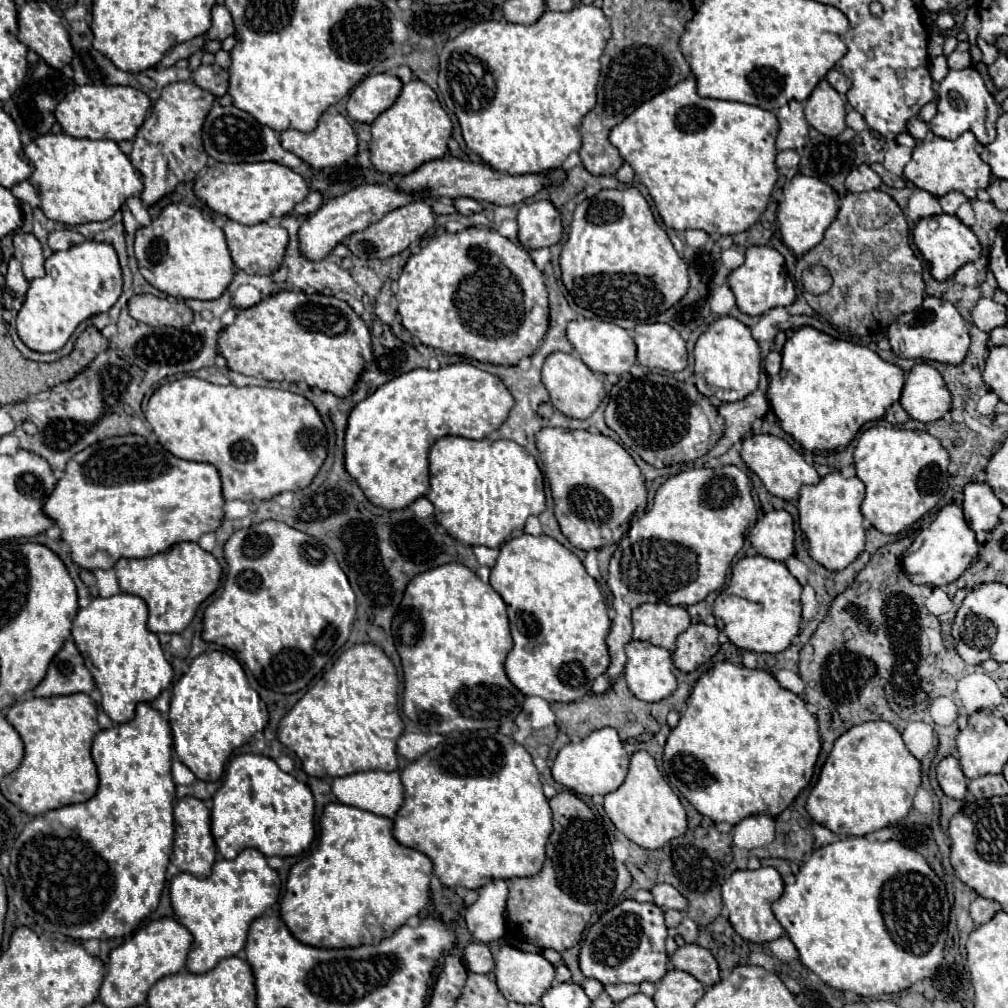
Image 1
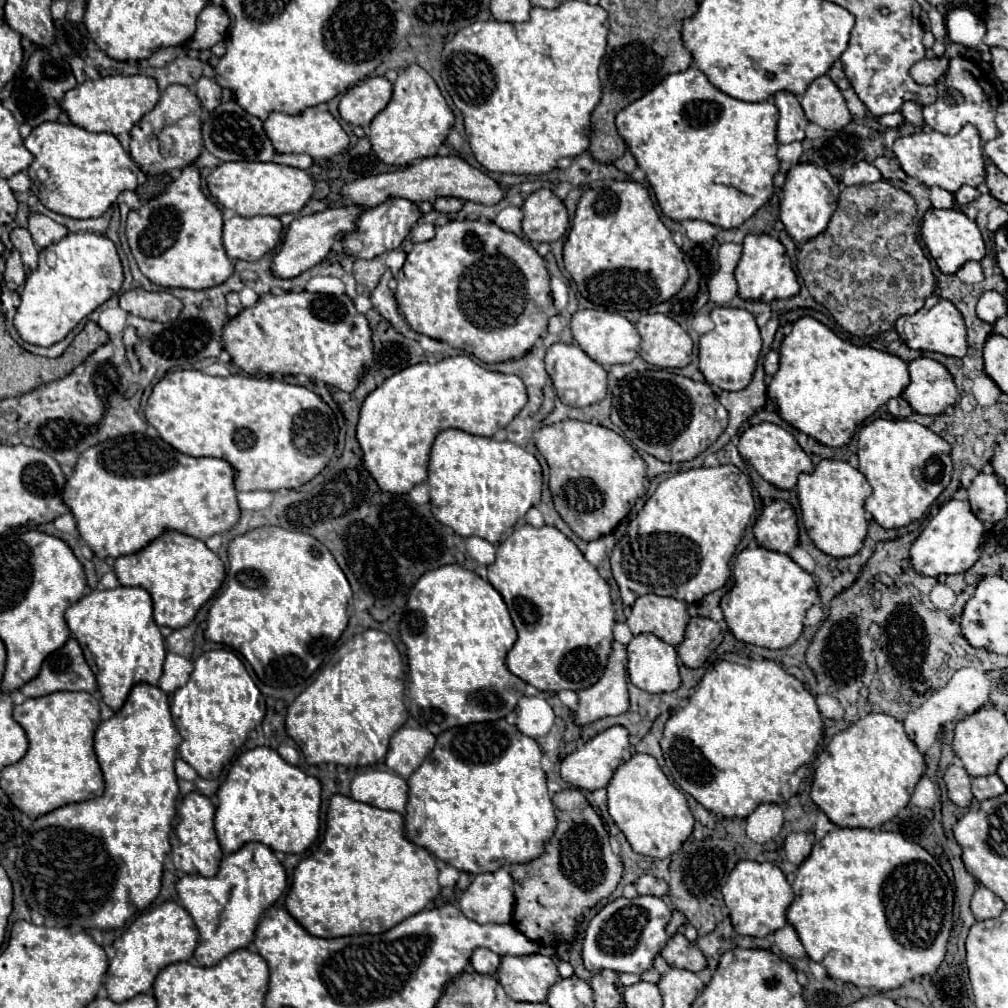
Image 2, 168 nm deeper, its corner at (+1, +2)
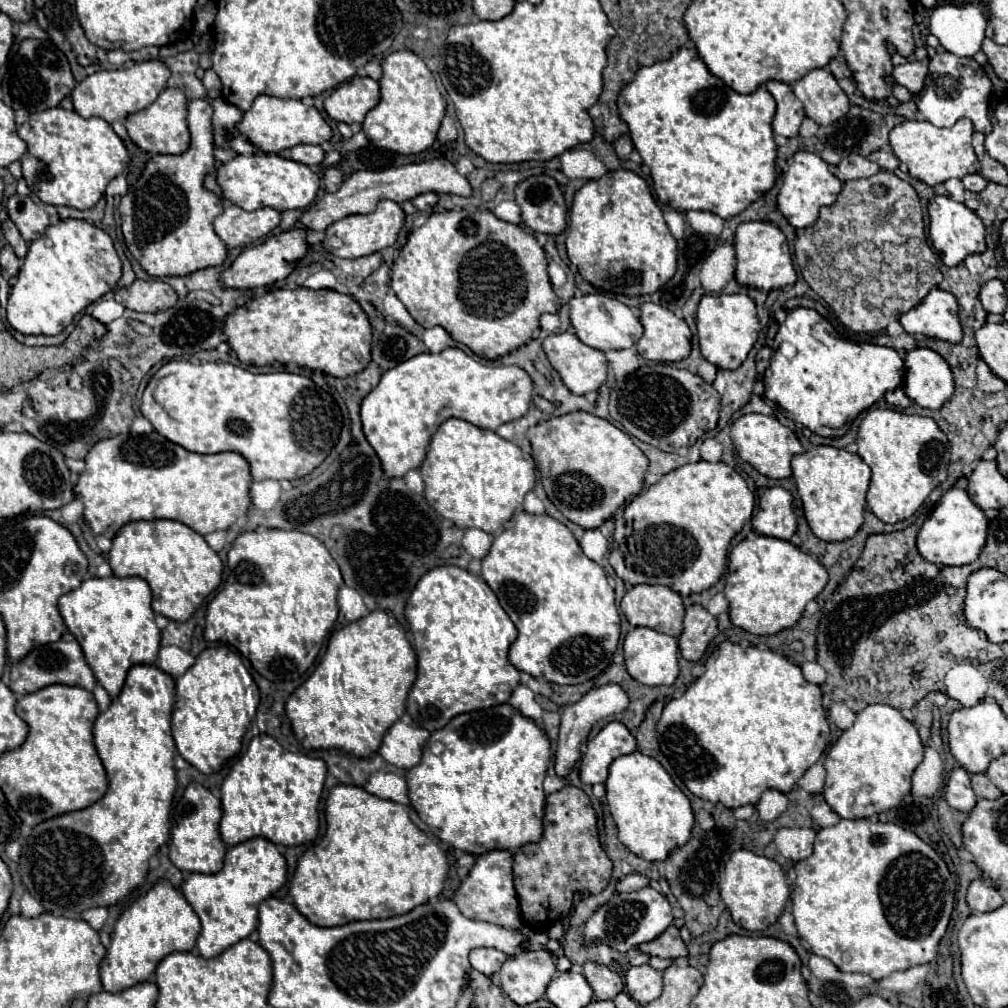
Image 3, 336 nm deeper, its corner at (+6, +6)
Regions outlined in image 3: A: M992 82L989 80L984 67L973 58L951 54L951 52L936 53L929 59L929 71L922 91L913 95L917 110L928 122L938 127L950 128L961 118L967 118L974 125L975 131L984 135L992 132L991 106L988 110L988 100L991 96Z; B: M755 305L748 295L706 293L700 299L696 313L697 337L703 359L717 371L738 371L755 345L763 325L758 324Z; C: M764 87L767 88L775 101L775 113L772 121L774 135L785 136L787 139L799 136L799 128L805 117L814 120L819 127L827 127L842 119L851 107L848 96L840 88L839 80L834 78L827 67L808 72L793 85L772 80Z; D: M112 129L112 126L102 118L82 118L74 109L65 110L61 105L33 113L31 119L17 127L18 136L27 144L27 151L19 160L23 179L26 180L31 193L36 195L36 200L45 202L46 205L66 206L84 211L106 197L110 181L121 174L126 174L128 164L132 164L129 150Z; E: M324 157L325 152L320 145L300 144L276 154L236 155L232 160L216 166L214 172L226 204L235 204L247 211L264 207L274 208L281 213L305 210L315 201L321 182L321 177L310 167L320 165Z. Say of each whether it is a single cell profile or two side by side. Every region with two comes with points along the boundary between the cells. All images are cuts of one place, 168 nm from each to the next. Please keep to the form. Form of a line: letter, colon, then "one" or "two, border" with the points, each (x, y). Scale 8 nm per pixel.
A: one
B: one
C: two, border (791, 85), (795, 97), (802, 104), (805, 116)
D: one
E: two, border (278, 154), (288, 159), (305, 163), (309, 167)

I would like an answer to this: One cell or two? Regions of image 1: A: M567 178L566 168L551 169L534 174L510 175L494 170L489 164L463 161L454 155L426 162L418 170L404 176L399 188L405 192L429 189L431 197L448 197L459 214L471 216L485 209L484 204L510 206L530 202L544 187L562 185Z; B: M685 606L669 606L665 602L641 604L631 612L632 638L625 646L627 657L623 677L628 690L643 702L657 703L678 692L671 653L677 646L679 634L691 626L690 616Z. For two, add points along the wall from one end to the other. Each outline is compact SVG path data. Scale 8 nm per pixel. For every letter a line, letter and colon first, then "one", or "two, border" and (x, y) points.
A: two, border (453, 199), (459, 196), (473, 197), (483, 204)
B: two, border (633, 640), (649, 641), (671, 652)

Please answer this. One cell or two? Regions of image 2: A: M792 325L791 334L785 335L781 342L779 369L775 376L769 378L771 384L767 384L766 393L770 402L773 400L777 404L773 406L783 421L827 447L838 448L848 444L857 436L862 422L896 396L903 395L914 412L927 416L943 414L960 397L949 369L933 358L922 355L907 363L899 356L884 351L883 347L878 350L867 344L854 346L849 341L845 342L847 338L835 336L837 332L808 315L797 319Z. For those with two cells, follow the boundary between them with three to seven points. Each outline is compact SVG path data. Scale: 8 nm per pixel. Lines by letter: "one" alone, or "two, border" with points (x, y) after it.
A: two, border (908, 363), (909, 382), (902, 391), (902, 394)

